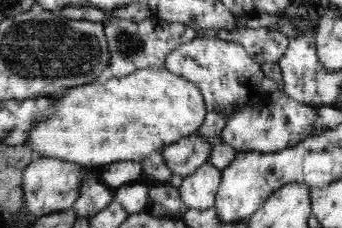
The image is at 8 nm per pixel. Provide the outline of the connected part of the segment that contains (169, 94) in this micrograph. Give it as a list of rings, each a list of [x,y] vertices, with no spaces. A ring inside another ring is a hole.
[[[150,67],[135,71],[132,75],[127,75],[118,79],[108,79],[104,84],[86,83],[86,85],[81,86],[81,88],[68,88],[63,94],[60,94],[59,99],[56,100],[55,111],[52,112],[52,118],[43,119],[39,123],[32,124],[32,130],[28,132],[29,136],[25,143],[30,146],[32,152],[38,157],[55,158],[62,161],[74,162],[82,165],[83,167],[98,170],[102,165],[108,165],[119,161],[141,162],[145,157],[151,155],[153,151],[163,149],[165,146],[169,146],[169,144],[177,142],[183,137],[193,135],[201,124],[204,123],[206,114],[207,108],[204,96],[195,84],[189,82],[189,80],[183,76],[177,76],[176,74],[169,72],[166,67],[157,69]]]

